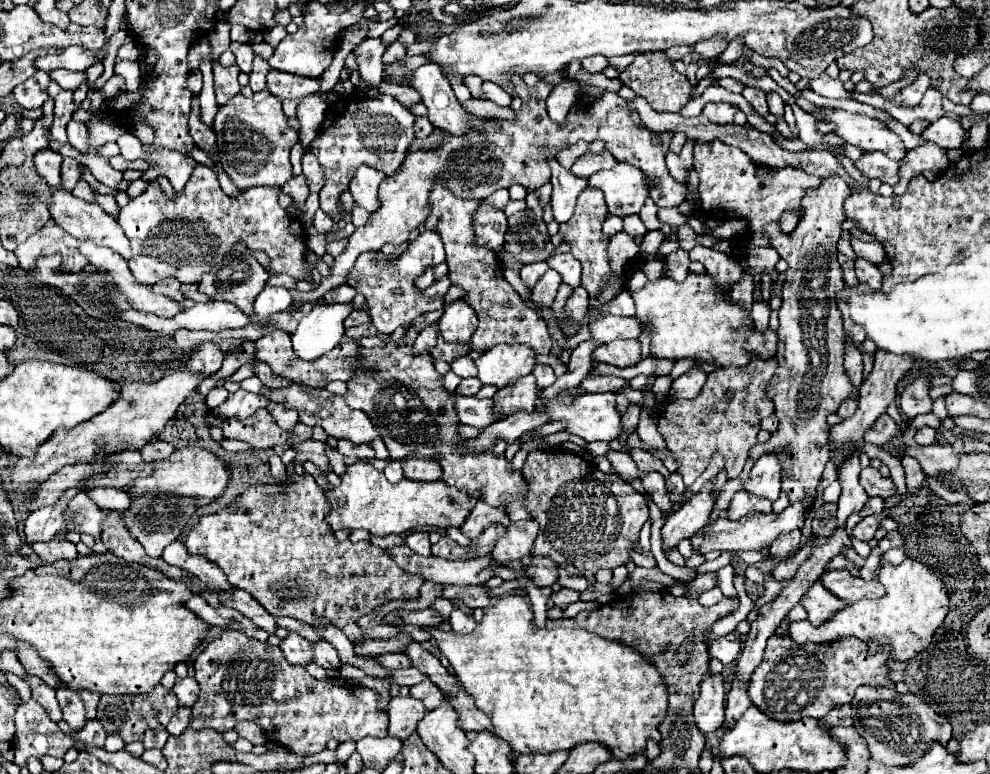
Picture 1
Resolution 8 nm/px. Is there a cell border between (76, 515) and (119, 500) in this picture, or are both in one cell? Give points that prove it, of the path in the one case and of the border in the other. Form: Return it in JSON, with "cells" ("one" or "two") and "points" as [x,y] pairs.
{"cells":"two","points":[[86,491],[87,495],[90,497],[90,500],[97,507],[100,507],[102,510],[105,511]]}

